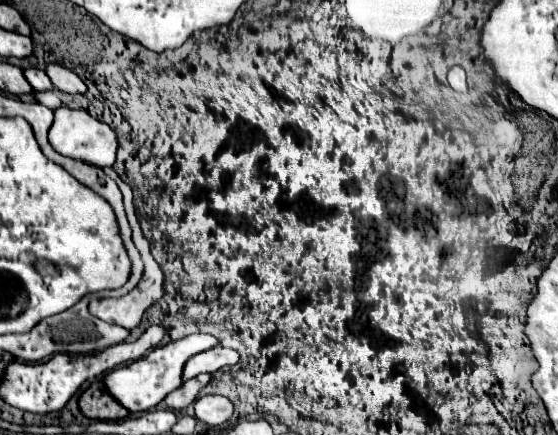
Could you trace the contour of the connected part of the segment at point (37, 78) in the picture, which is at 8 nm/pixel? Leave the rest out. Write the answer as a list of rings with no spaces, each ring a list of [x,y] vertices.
[[[31,67],[31,69],[25,69],[23,75],[29,81],[29,85],[33,87],[33,91],[49,91],[51,89],[51,83],[49,83],[49,79],[45,77],[45,73],[41,69]]]

